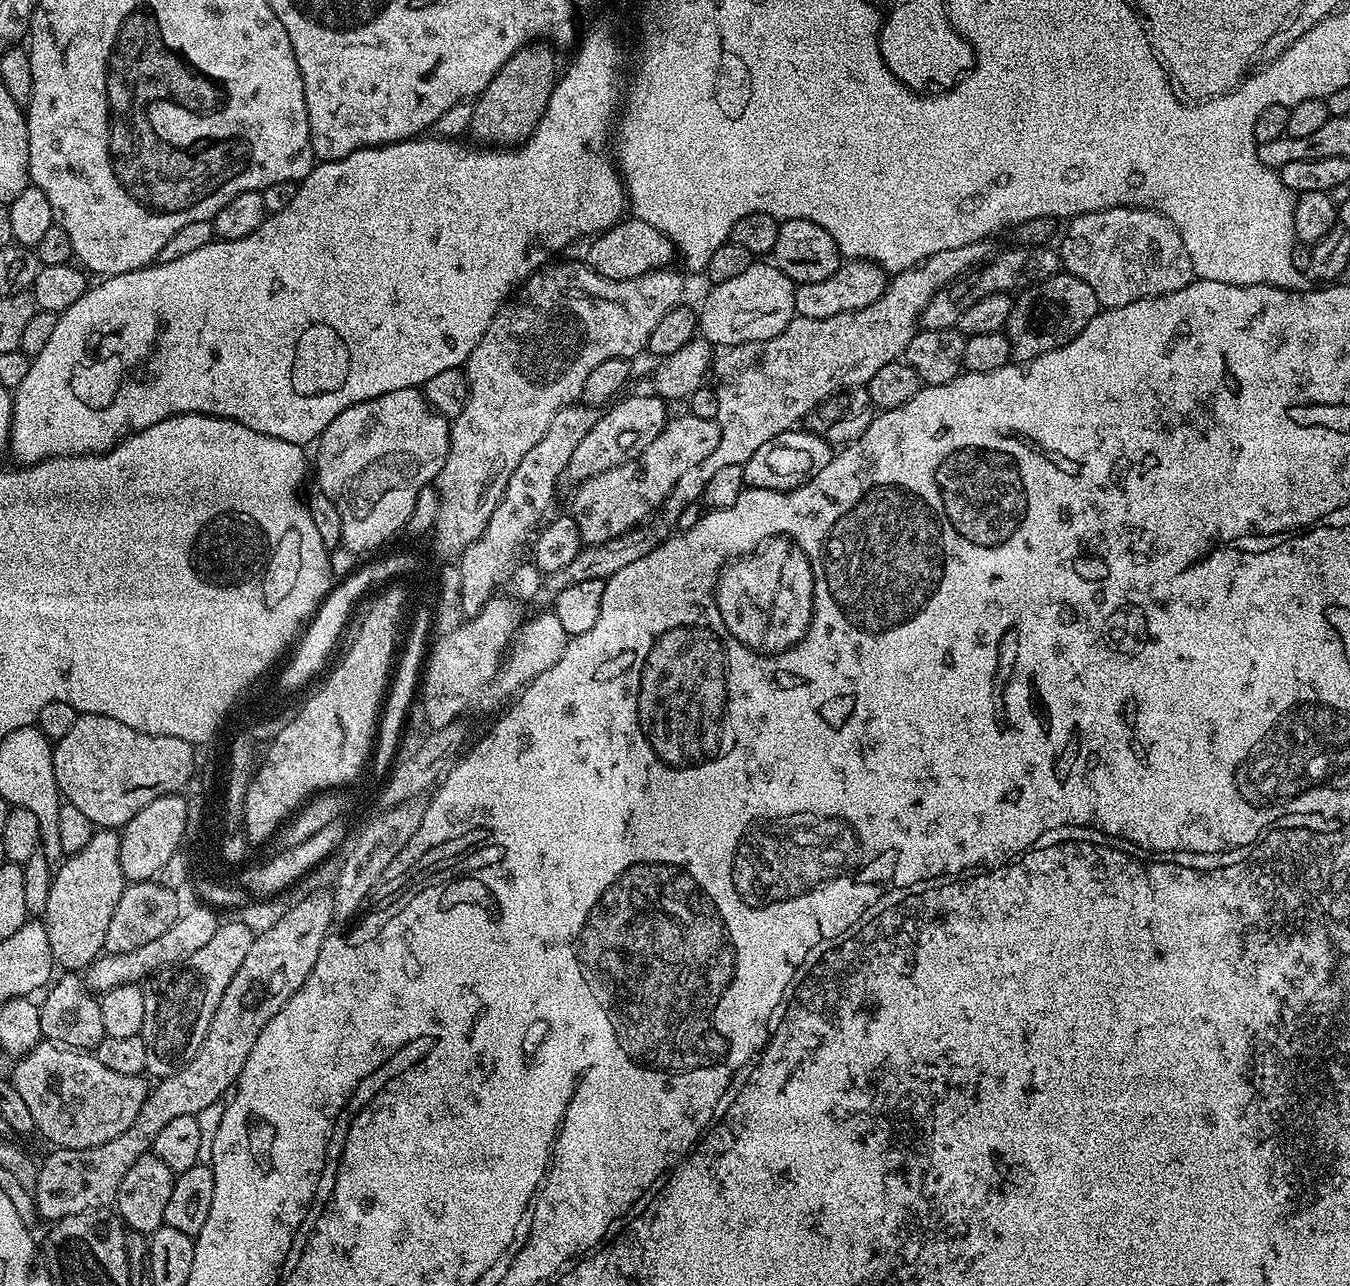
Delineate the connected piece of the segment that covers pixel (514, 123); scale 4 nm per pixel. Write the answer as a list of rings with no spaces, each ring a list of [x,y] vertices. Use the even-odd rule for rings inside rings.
[[[533,42],[523,46],[494,74],[490,86],[473,103],[471,135],[485,140],[488,146],[519,146],[531,136],[548,105],[552,87],[558,79],[553,45]]]

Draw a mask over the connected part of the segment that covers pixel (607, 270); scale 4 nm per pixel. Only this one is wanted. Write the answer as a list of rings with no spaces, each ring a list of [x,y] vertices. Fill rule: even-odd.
[[[635,218],[621,219],[613,228],[607,228],[591,241],[586,263],[602,278],[611,280],[629,280],[638,278],[638,274],[653,272],[655,268],[666,268],[673,263],[672,256],[677,255],[676,245],[657,225],[642,222]]]

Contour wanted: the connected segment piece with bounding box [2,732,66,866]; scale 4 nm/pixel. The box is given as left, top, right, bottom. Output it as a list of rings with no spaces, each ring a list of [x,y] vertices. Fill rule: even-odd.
[[[15,732],[2,741],[4,756],[12,763],[12,777],[8,780],[9,797],[16,796],[15,807],[31,810],[34,818],[38,818],[38,830],[40,831],[40,850],[52,866],[59,866],[64,863],[66,853],[62,850],[62,838],[58,835],[58,810],[62,803],[60,787],[56,785],[54,774],[54,762],[52,761],[53,745],[48,742],[41,743],[40,764],[32,761],[28,753],[28,744],[24,741],[24,732]]]

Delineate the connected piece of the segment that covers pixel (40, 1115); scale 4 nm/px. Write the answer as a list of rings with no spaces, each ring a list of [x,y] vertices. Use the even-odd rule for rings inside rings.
[[[41,1042],[19,1057],[15,1064],[16,1069],[12,1072],[10,1083],[18,1090],[18,1094],[22,1094],[30,1114],[34,1114],[36,1132],[44,1135],[56,1148],[82,1150],[94,1144],[110,1142],[110,1138],[118,1138],[118,1134],[125,1132],[130,1122],[138,1118],[138,1110],[142,1110],[142,1106],[150,1095],[149,1085],[144,1085],[143,1075],[127,1076],[103,1070],[97,1071],[100,1068],[98,1058],[88,1050],[77,1050],[51,1042]],[[94,1070],[98,1073],[96,1080],[92,1077]]]

